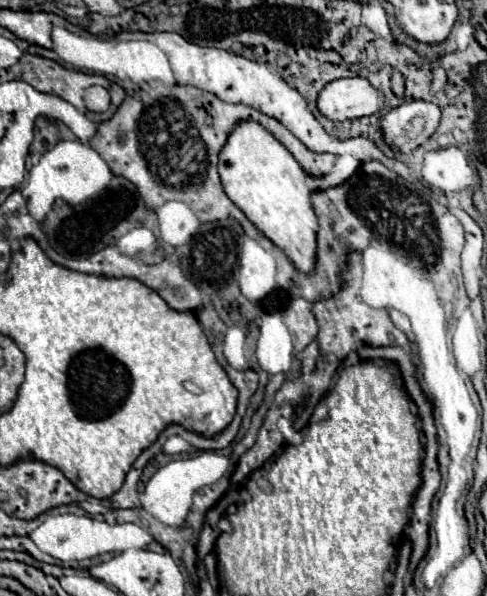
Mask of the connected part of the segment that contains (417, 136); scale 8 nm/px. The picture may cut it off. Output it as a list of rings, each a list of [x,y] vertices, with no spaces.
[[[407,101],[391,109],[381,119],[385,141],[395,149],[409,153],[429,141],[441,123],[441,109],[429,101]]]

